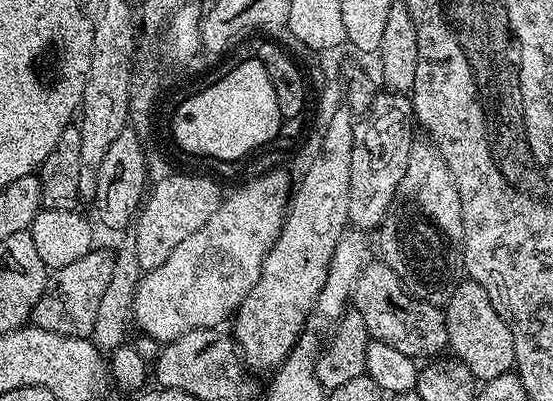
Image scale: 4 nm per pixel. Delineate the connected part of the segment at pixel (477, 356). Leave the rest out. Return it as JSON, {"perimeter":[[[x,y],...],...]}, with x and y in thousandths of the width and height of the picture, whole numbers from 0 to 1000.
{"perimeter":[[[837,696],[816,726],[816,743],[805,756],[808,786],[808,858],[814,878],[854,928],[861,953],[872,955],[884,945],[899,945],[899,935],[926,928],[931,915],[931,858],[928,825],[920,825],[917,808],[899,786],[892,756],[884,746],[884,726],[870,716],[870,706],[850,696]]]}

